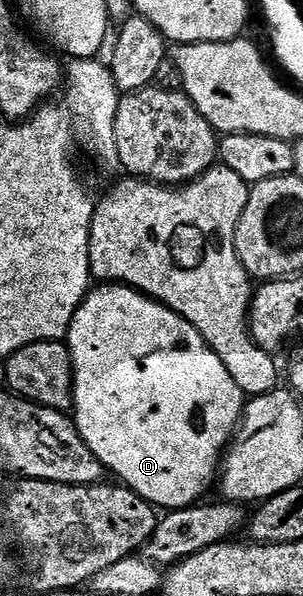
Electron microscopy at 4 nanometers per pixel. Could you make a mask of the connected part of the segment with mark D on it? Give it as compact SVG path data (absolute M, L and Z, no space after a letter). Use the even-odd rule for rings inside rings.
M102 284L91 289L72 320L68 345L74 369L74 404L72 407L74 426L80 432L84 444L88 444L88 448L92 448L96 460L100 460L100 464L105 466L111 475L115 474L118 477L115 479L121 485L136 491L145 502L155 508L163 506L161 509L169 512L183 510L185 506L201 503L207 497L207 495L205 496L206 489L213 482L215 485L216 479L219 477L220 467L224 462L224 451L229 447L238 429L244 409L242 389L240 384L236 384L236 380L232 380L232 376L228 373L227 359L216 356L216 352L212 352L212 348L203 340L200 332L196 332L196 328L192 328L192 324L188 324L188 320L184 320L179 314L172 312L167 306L163 306L161 302L146 297L139 290L133 290L132 287L121 284Z

